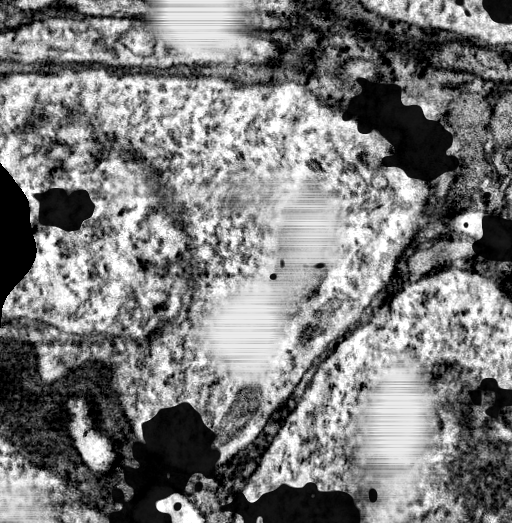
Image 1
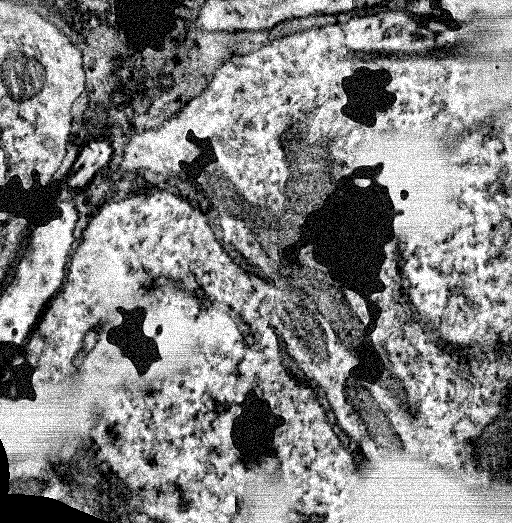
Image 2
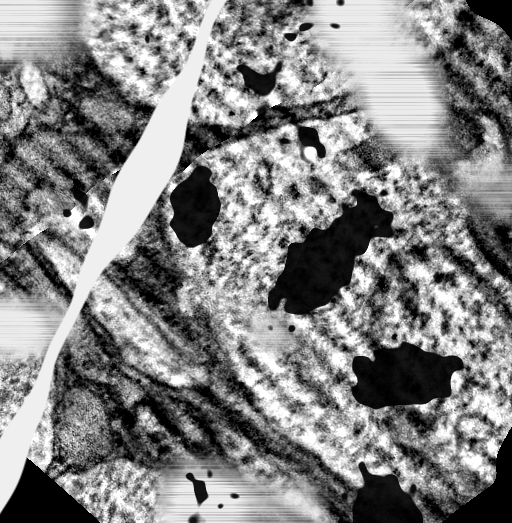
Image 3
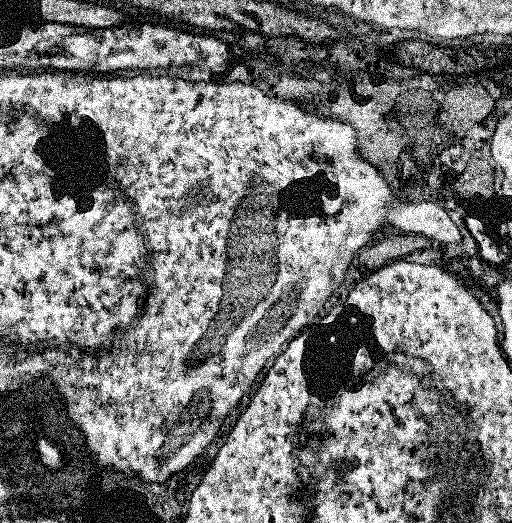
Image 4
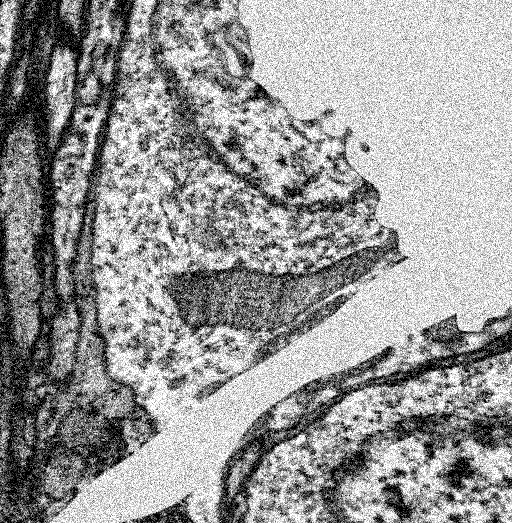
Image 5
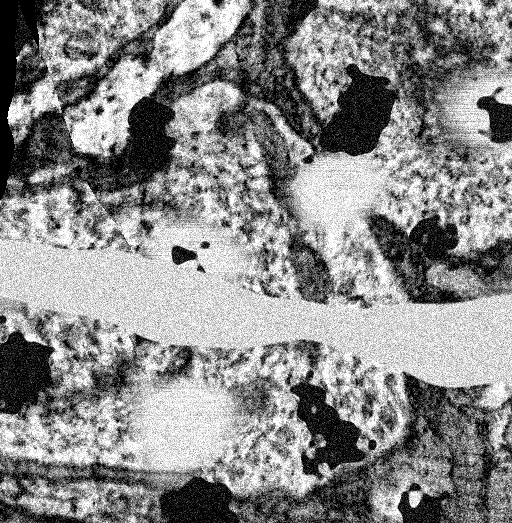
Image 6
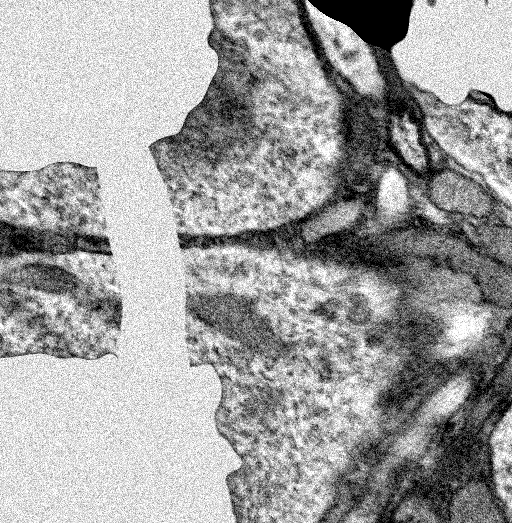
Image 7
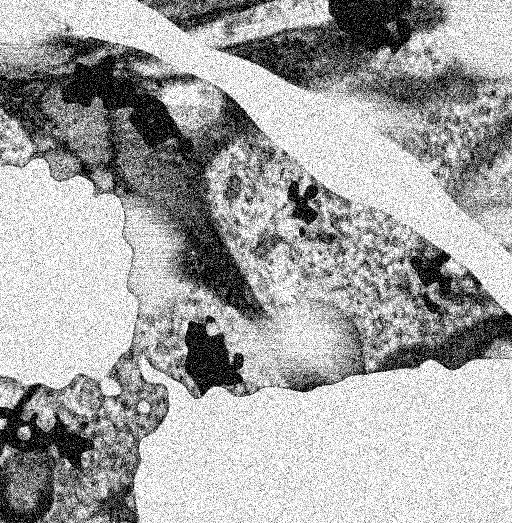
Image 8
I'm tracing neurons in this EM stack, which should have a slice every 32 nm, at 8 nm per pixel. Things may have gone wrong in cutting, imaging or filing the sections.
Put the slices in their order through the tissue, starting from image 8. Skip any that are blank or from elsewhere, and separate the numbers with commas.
8, 3, 6, 7, 1, 4, 5, 2

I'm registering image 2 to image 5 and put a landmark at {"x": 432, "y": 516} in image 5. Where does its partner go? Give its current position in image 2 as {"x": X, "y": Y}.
{"x": 168, "y": 387}

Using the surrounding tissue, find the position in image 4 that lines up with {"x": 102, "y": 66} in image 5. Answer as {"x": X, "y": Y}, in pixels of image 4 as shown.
{"x": 57, "y": 53}

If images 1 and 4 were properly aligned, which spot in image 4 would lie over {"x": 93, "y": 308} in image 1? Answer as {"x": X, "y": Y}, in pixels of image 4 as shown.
{"x": 45, "y": 313}

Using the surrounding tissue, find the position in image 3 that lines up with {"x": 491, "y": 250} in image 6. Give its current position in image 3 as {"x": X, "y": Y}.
{"x": 88, "y": 70}

